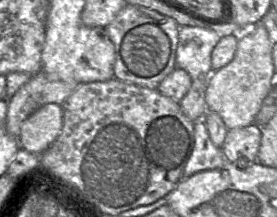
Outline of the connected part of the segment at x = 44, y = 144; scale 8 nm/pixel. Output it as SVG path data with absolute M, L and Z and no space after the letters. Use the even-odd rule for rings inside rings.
M45 104L22 123L18 136L19 145L28 152L41 155L60 135L62 126L62 106Z

